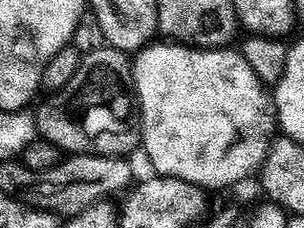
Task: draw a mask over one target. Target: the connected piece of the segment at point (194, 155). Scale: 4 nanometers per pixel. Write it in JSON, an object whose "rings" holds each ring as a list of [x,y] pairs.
{"rings":[[[153,42],[135,53],[132,60],[132,82],[134,85],[134,95],[138,105],[138,115],[140,118],[140,138],[142,141],[142,152],[148,155],[148,160],[152,163],[151,171],[158,176],[173,176],[179,180],[185,180],[191,184],[196,184],[202,189],[228,188],[231,184],[236,184],[239,180],[244,180],[248,175],[259,173],[260,165],[264,163],[268,148],[278,132],[276,123],[276,106],[269,89],[246,66],[246,58],[242,58],[239,51],[227,48],[194,48],[187,44],[175,42]]]}

